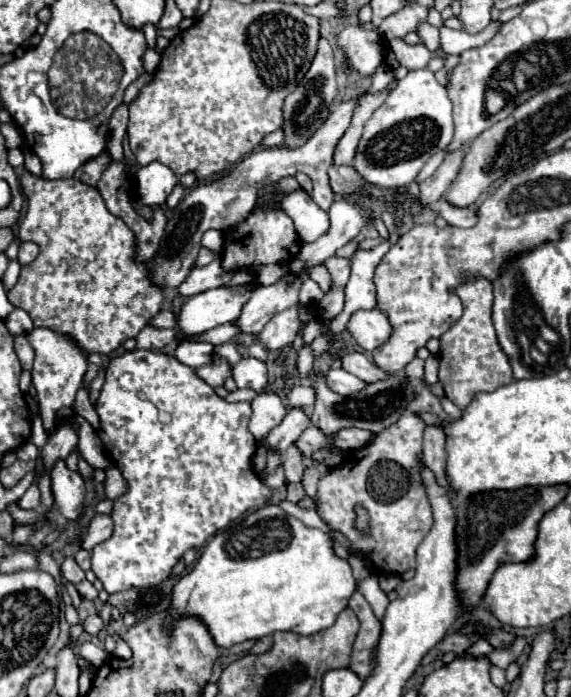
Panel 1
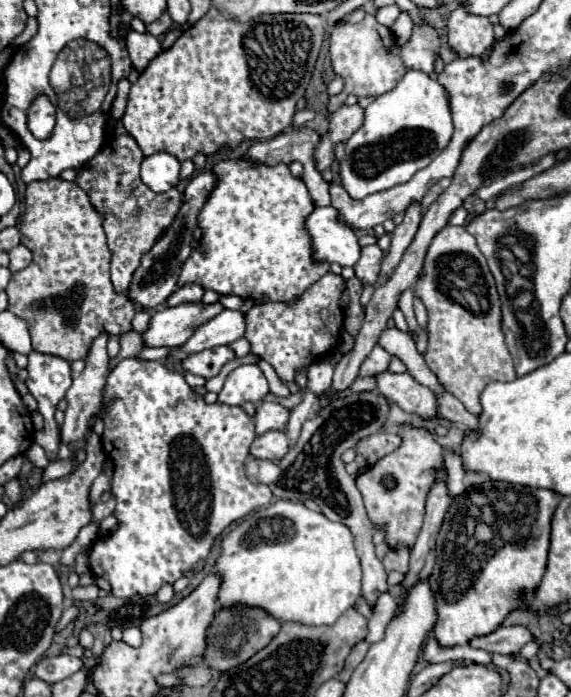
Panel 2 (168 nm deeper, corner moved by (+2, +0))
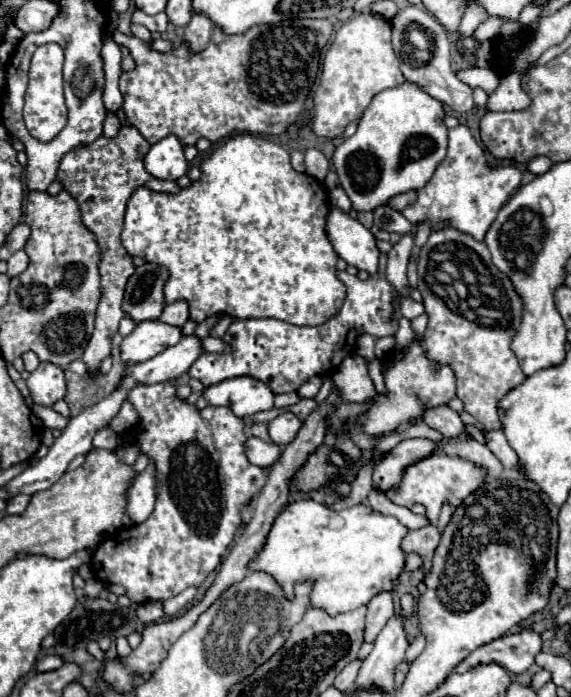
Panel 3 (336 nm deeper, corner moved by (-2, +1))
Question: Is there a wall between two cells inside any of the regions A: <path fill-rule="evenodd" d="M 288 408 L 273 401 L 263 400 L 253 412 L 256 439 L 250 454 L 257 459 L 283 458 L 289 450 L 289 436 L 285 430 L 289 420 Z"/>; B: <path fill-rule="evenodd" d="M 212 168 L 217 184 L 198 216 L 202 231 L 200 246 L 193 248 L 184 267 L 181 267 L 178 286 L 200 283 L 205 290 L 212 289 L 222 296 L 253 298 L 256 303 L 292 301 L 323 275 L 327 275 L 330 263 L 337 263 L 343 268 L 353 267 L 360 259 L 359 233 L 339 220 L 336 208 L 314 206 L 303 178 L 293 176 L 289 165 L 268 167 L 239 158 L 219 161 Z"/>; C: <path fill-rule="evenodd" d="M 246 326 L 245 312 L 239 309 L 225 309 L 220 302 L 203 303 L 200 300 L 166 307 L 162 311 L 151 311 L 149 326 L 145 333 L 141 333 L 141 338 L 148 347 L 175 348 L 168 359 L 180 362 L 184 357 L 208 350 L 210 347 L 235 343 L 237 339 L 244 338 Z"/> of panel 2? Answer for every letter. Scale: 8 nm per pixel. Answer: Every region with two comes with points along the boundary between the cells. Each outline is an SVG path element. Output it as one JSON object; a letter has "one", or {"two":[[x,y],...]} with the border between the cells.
{"A":{"two":[[284,430],[272,429],[257,436]]},"B":{"two":[[315,206],[303,223],[309,237],[310,257],[317,263],[326,261],[329,263]]},"C":{"two":[[225,309],[206,322],[203,322],[182,344],[175,348]]}}

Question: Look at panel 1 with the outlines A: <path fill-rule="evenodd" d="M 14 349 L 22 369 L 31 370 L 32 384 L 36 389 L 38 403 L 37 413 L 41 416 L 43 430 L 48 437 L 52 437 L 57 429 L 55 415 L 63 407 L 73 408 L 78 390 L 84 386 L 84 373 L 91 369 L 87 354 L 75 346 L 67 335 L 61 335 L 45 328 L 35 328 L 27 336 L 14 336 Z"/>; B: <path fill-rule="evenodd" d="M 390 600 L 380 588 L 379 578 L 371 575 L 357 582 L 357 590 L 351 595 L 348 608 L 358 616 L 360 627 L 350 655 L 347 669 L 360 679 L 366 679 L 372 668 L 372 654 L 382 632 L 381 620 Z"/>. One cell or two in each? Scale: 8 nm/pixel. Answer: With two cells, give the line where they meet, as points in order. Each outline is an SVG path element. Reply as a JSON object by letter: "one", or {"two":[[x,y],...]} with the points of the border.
{"A":{"two":[[27,336],[26,338],[34,352],[31,369]]},"B":{"two":[[357,590],[369,605],[380,620]]}}

